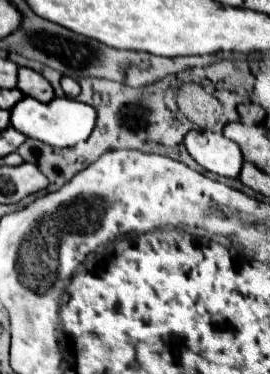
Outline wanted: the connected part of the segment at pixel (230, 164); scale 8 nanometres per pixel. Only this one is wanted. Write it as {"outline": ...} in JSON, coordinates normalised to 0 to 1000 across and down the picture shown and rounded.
{"outline":[[[715,348],[685,364],[685,390],[715,428],[752,444],[759,455],[833,471],[833,476],[878,476],[900,444],[893,401],[870,380],[841,374],[826,358],[796,358],[774,348]]]}

